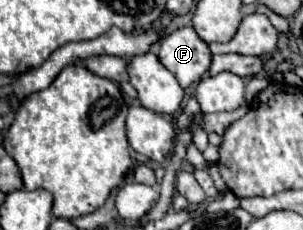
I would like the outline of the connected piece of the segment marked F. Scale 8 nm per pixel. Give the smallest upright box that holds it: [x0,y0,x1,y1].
[159,26,211,88]

